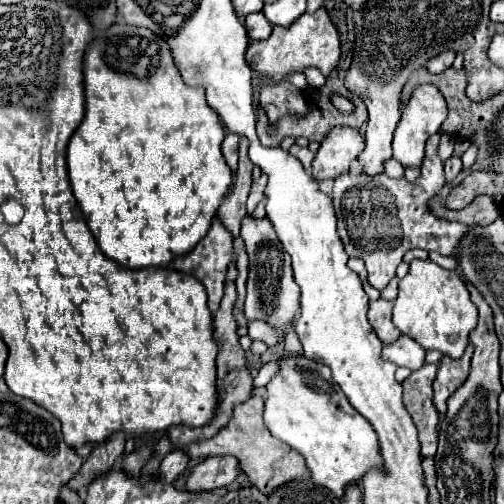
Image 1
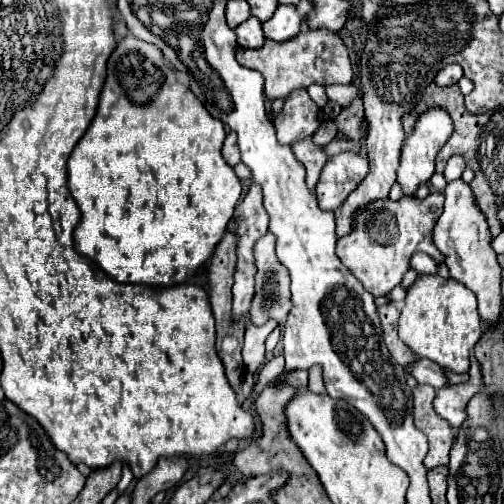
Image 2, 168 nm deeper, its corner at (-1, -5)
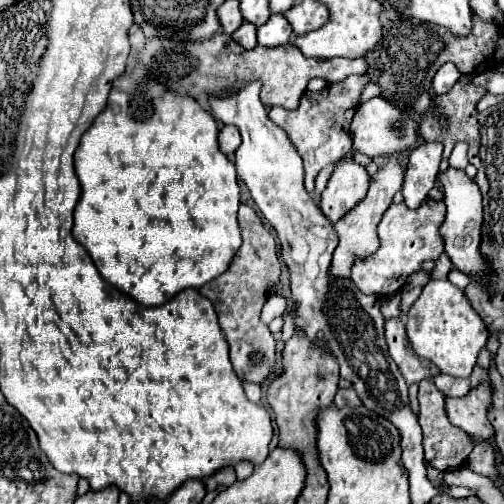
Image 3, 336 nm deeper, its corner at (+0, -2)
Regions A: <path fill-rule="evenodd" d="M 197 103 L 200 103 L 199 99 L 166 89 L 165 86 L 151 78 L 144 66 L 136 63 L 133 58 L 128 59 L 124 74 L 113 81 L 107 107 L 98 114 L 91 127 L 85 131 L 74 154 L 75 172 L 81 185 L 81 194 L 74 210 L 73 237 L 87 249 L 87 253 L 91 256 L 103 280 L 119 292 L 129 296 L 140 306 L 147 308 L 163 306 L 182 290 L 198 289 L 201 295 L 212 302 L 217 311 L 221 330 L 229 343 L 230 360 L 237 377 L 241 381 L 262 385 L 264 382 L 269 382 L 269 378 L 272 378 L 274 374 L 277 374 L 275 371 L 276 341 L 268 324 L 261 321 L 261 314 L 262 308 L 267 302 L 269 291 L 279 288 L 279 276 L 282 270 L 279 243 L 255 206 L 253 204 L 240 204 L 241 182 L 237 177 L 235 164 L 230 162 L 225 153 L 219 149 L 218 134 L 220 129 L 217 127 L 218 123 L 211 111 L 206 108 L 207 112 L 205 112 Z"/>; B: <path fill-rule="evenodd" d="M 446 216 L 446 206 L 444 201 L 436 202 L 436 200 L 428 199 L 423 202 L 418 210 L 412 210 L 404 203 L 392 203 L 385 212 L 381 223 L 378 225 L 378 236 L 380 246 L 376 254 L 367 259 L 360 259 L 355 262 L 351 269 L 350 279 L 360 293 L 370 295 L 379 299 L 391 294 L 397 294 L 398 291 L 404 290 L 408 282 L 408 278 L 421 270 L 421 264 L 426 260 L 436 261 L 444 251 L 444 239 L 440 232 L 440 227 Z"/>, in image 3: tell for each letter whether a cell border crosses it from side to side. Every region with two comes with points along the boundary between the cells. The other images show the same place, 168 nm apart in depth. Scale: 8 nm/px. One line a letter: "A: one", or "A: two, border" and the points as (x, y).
A: two, border (240, 204), (237, 207), (240, 245), (228, 268), (198, 289)
B: one

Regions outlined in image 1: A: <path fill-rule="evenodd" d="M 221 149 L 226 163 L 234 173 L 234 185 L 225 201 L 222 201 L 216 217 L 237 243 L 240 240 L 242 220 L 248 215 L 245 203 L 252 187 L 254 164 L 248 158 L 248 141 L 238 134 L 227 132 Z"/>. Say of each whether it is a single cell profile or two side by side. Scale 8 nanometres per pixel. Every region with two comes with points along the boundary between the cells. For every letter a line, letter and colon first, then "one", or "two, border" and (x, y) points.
A: two, border (240, 137), (238, 155), (235, 173)

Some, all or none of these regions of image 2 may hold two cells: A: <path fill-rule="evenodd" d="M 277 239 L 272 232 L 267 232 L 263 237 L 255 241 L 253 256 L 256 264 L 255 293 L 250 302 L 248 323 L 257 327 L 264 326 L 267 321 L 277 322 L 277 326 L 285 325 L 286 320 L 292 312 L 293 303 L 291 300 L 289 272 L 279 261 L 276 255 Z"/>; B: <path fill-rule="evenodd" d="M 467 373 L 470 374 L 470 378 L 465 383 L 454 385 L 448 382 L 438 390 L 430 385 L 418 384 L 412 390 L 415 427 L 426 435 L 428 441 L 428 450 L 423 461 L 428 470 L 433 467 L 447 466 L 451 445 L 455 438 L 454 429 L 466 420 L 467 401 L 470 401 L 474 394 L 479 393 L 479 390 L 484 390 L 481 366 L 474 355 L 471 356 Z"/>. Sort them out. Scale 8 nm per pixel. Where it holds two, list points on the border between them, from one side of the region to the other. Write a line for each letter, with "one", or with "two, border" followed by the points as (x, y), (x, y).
A: one
B: two, border (437, 390), (432, 400), (432, 407), (454, 428)

